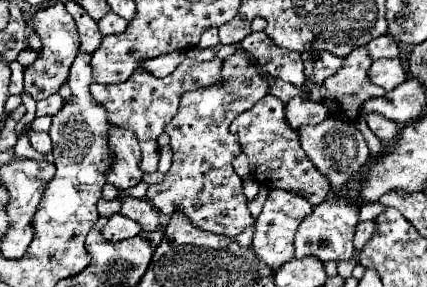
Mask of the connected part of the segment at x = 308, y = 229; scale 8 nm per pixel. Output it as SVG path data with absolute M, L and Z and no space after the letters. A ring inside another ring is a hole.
M328 197L324 203L316 205L312 213L300 223L294 239L294 257L302 259L308 255L318 257L320 261L342 261L342 259L352 259L354 257L354 231L358 225L358 211L360 205L354 205L352 199L348 197Z

